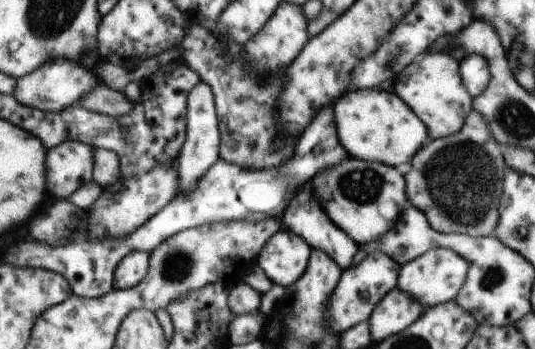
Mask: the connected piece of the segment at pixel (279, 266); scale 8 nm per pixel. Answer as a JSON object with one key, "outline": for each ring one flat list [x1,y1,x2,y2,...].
{"outline":[[283,228,265,242,257,262,273,284,287,287,305,273,311,251,302,237]]}

